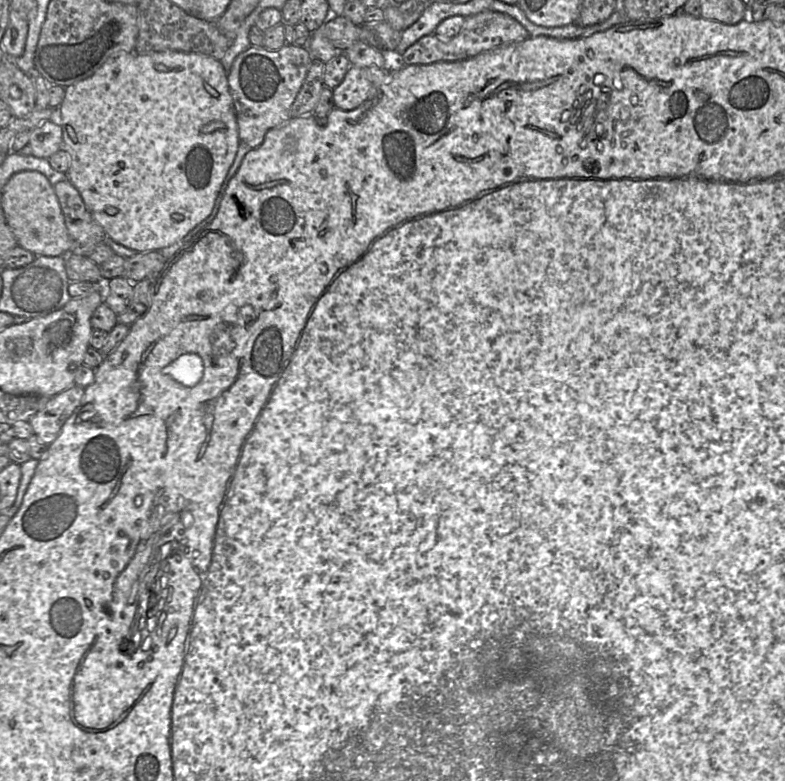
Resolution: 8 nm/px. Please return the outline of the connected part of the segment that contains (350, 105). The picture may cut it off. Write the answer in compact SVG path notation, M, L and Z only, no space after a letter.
M350 66L343 81L333 89L334 109L351 111L375 96L376 87L366 78L364 69Z

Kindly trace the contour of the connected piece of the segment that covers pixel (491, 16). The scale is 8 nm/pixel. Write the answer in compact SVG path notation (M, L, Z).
M483 11L464 18L464 24L456 36L451 39L438 39L434 34L424 36L401 54L401 61L405 65L462 61L500 47L523 42L530 36L518 21L501 12Z

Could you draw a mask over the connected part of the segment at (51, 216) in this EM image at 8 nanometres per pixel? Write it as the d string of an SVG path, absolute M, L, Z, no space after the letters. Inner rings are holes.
M38 171L14 174L4 186L1 202L8 226L18 245L35 256L63 256L71 253L71 238L65 225L54 188L45 175Z

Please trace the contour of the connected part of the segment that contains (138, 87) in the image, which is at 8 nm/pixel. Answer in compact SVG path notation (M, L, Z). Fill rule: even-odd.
M170 50L152 53L119 52L112 55L90 77L65 87L65 97L58 107L58 122L62 128L62 149L70 157L67 178L79 191L93 219L104 229L107 238L136 253L158 251L187 238L209 217L240 142L227 74L221 61L203 53Z

